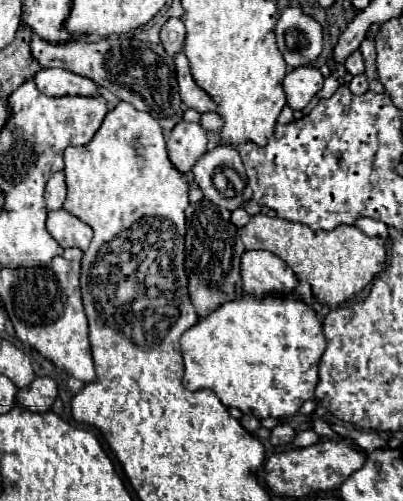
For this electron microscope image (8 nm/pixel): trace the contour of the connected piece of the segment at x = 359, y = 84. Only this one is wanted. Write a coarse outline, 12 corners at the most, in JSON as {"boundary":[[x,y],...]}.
{"boundary":[[355,75],[349,83],[349,89],[355,95],[369,91],[367,77]]}

